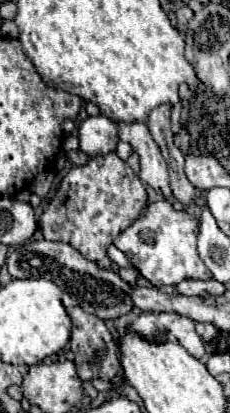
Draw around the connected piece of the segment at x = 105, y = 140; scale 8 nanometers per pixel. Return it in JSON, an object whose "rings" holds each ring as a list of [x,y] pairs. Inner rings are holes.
{"rings":[[[105,115],[87,117],[79,125],[79,147],[91,157],[107,155],[115,151],[117,143],[119,143],[117,123]]]}

